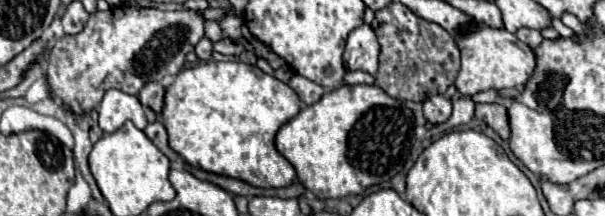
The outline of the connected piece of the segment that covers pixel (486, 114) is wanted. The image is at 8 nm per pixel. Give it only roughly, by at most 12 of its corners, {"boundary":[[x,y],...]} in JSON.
{"boundary":[[476,104],[476,118],[494,128],[502,140],[510,138],[508,108]]}

